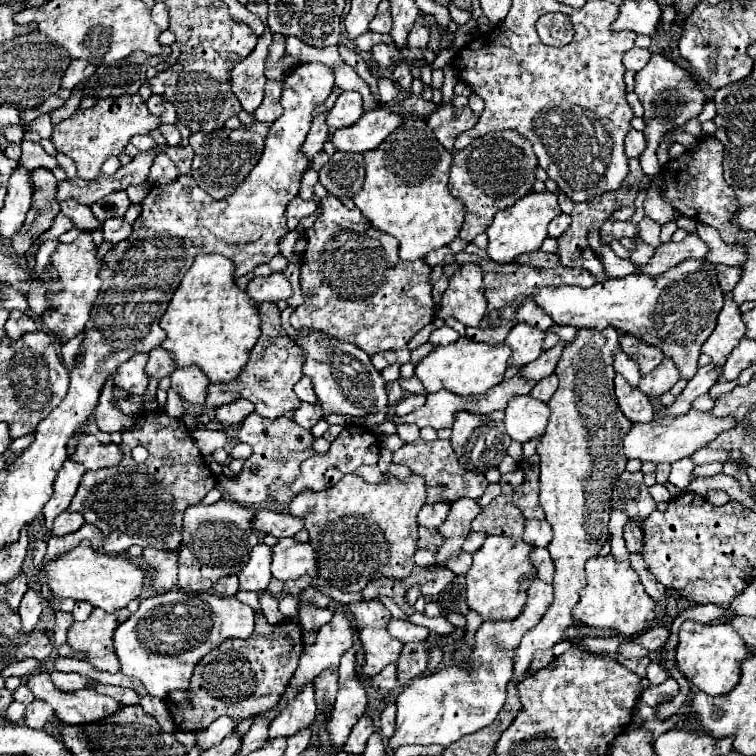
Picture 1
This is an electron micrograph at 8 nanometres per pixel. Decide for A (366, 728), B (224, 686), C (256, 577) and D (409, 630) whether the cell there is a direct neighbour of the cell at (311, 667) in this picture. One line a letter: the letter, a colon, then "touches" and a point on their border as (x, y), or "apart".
A: apart
B: touches (279, 697)
C: apart
D: apart

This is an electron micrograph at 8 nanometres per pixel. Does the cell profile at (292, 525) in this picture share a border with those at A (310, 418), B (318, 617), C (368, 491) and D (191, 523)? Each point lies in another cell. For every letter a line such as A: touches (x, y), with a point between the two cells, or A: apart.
A: apart
B: apart
C: touches (298, 516)
D: touches (251, 523)

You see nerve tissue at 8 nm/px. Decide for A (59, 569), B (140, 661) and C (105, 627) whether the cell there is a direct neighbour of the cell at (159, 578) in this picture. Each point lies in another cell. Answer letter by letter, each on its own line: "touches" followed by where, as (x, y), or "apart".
A: touches (147, 571)
B: touches (168, 590)
C: apart

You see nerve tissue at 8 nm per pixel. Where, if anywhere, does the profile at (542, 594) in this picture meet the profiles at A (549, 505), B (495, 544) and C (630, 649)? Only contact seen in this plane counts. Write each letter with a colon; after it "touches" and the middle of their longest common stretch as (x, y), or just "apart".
A: touches (532, 627)
B: touches (524, 602)
C: apart

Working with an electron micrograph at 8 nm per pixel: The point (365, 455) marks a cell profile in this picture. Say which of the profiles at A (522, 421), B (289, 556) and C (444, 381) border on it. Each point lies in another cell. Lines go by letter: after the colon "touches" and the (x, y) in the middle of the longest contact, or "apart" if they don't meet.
A: apart
B: apart
C: apart

